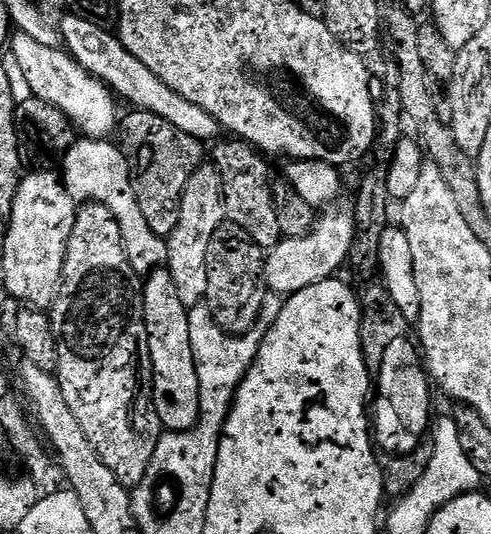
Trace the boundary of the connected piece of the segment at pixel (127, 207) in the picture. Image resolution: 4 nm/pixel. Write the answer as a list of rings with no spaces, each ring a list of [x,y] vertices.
[[[77,139],[68,152],[63,154],[64,173],[62,180],[66,191],[77,203],[93,201],[110,209],[110,215],[118,219],[118,227],[124,236],[124,246],[137,275],[147,275],[168,264],[168,242],[163,237],[150,231],[150,223],[142,215],[142,207],[138,207],[138,199],[134,195],[134,187],[130,179],[130,167],[126,163],[126,155],[119,144],[108,139]]]

